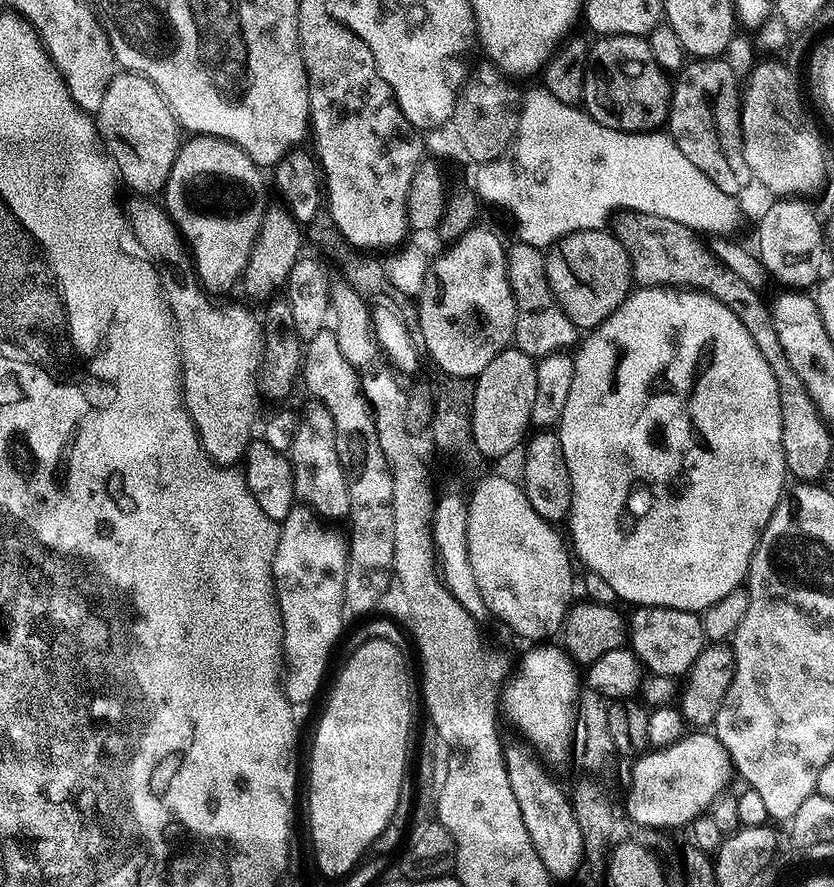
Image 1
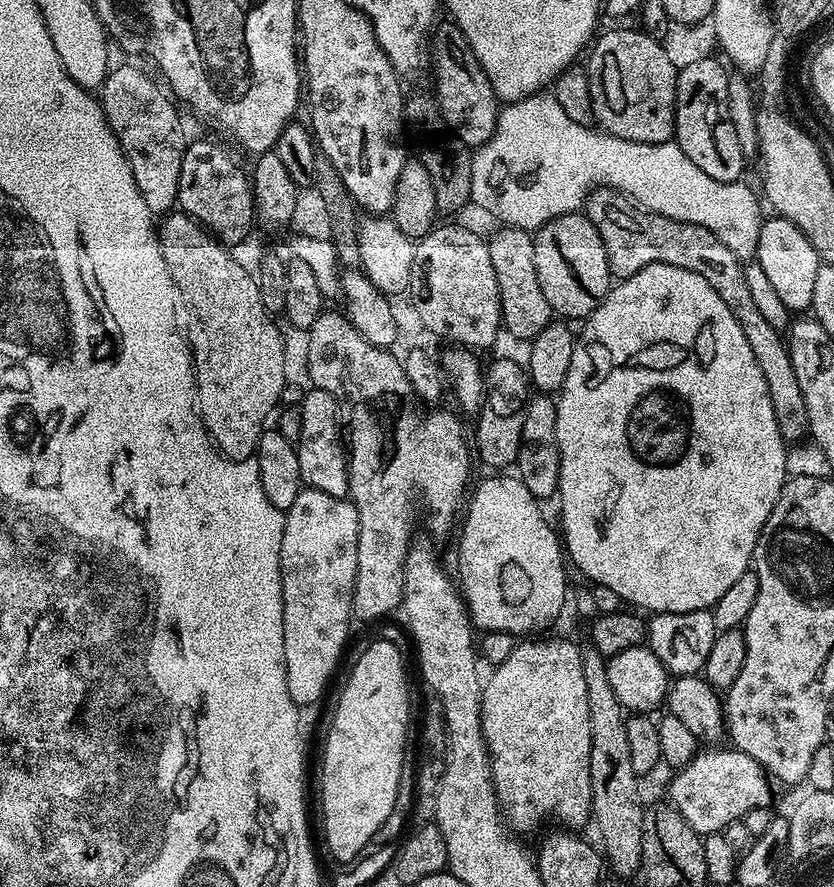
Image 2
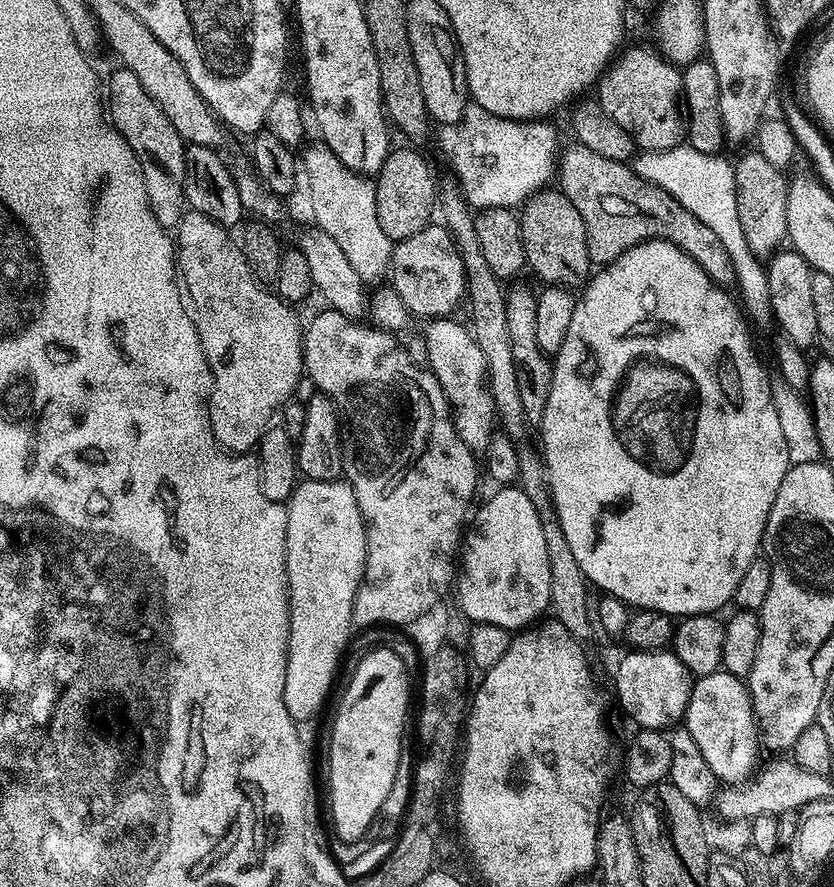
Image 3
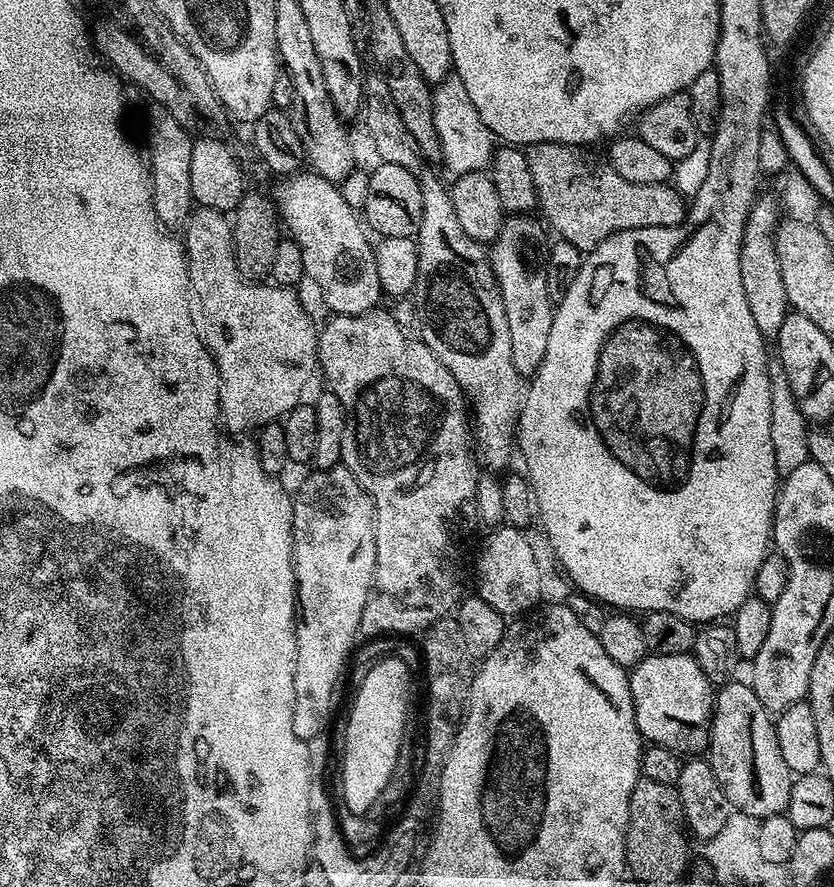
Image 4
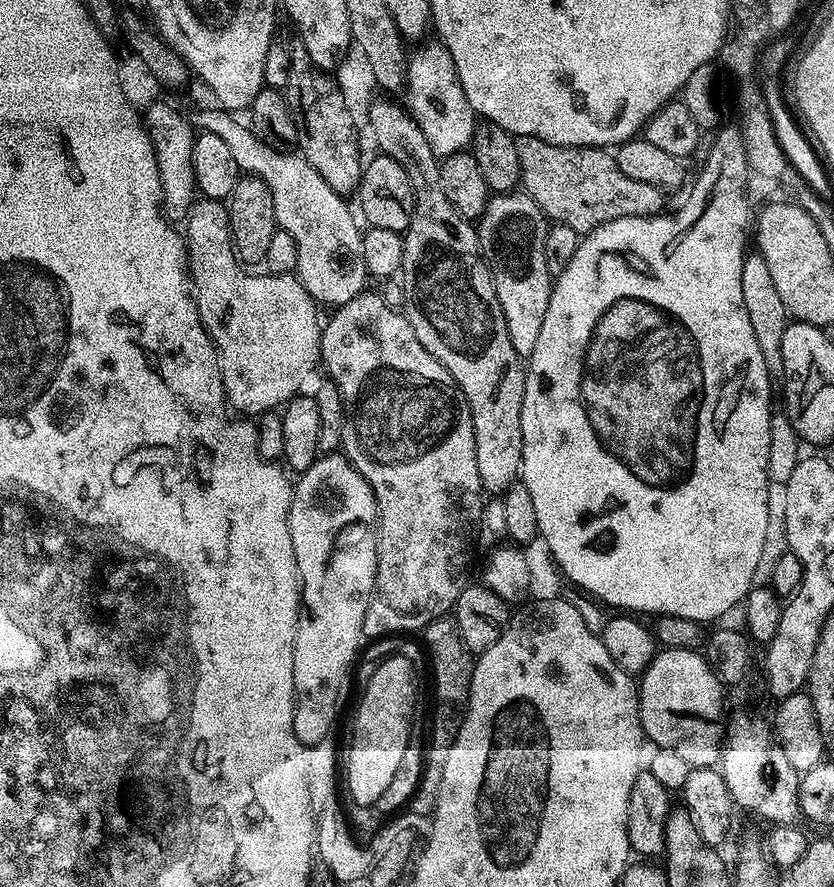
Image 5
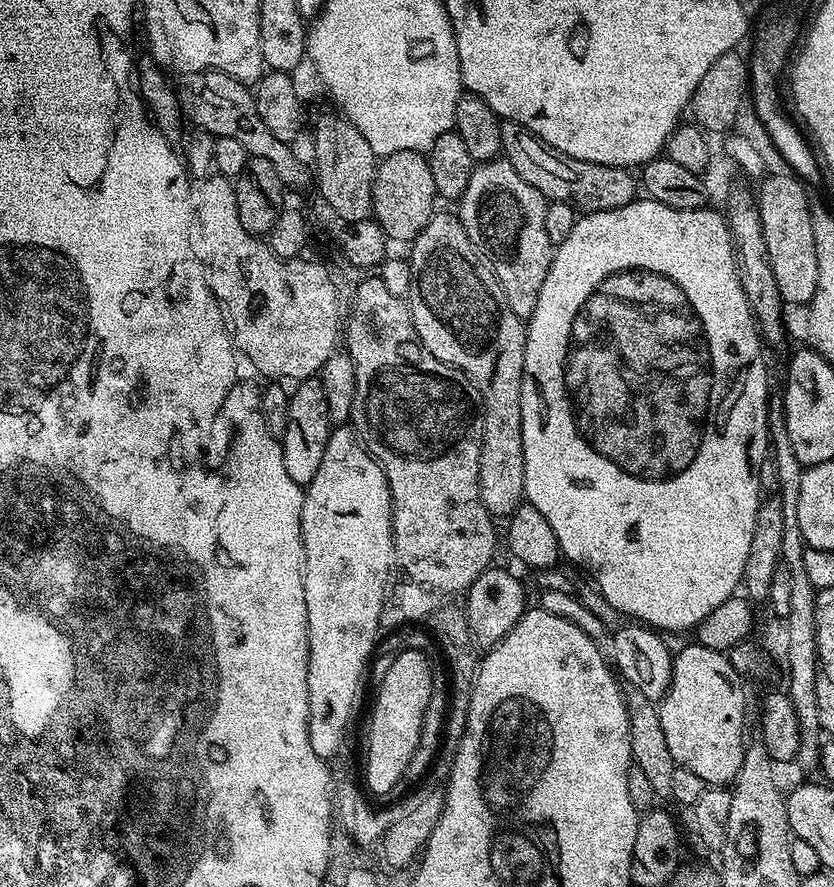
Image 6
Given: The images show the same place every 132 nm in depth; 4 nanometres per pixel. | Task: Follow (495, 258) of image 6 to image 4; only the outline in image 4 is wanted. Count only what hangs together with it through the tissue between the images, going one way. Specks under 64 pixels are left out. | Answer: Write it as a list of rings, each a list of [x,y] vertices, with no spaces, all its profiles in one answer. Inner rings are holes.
[[[528,214],[509,215],[498,238],[490,245],[492,272],[502,294],[506,326],[510,326],[510,358],[514,358],[514,370],[526,378],[535,376],[538,366],[542,366],[542,358],[546,358],[546,341],[550,338],[554,311],[554,301],[547,293],[546,256],[542,250],[540,253],[544,232],[532,218]]]

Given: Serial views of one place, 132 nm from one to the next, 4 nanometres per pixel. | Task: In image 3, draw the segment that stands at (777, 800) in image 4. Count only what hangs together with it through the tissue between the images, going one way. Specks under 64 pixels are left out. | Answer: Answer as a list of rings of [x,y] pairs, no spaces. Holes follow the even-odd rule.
[[[723,670],[699,677],[692,685],[684,720],[702,757],[706,758],[707,765],[720,782],[728,786],[743,786],[752,780],[762,753],[762,741],[752,709],[752,696],[741,677]]]

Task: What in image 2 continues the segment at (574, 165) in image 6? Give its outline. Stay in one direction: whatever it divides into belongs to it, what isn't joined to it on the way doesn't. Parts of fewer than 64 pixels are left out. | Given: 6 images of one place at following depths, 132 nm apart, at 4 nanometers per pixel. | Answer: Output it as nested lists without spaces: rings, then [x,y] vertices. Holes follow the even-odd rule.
[[[601,186],[592,189],[586,201],[586,214],[590,222],[594,222],[598,234],[602,234],[610,270],[617,281],[638,274],[638,270],[651,264],[669,264],[682,266],[682,270],[694,270],[694,274],[702,274],[702,278],[714,286],[718,298],[730,306],[738,326],[742,326],[742,334],[746,334],[750,350],[754,350],[758,370],[762,370],[762,378],[766,378],[766,390],[770,390],[770,402],[774,406],[774,418],[782,438],[786,442],[803,441],[808,436],[806,402],[798,386],[798,377],[794,375],[785,337],[774,330],[766,318],[762,318],[750,289],[746,287],[744,264],[740,257],[732,253],[730,246],[723,244],[713,232],[702,226],[649,212],[617,188]]]

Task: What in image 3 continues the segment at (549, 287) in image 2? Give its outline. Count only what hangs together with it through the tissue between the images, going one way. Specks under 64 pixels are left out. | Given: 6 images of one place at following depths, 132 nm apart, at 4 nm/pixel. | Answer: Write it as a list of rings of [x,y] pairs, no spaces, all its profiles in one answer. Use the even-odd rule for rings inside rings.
[[[545,186],[524,201],[518,215],[527,267],[532,267],[545,285],[580,286],[589,279],[586,226],[582,214],[574,210],[574,202],[570,202],[564,192]]]

